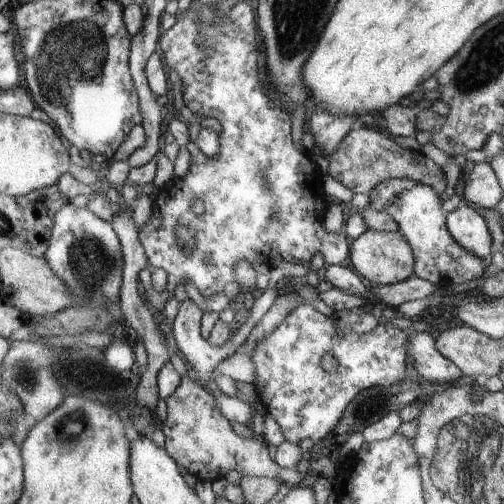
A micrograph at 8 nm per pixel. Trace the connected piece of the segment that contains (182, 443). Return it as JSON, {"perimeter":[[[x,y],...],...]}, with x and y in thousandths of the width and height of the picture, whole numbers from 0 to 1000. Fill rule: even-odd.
{"perimeter":[[[373,742],[359,746],[353,770],[327,796],[333,817],[329,833],[315,845],[327,861],[325,889],[373,937],[375,946],[423,956],[446,946],[456,933],[468,933],[484,944],[542,948],[585,962],[605,948],[607,940],[591,937],[585,927],[556,929],[536,907],[530,879],[516,867],[472,863],[433,810],[433,794],[417,772],[401,770]]]}

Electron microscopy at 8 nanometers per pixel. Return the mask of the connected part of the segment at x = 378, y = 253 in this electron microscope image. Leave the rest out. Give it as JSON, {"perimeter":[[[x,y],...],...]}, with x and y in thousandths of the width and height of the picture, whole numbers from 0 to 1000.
{"perimeter":[[[732,454],[722,460],[702,476],[700,484],[694,484],[690,526],[738,565],[784,565],[825,544],[825,510],[819,506],[812,478],[794,458],[750,460]]]}

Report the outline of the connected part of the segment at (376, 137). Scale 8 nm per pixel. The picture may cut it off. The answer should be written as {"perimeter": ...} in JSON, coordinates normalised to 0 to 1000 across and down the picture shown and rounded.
{"perimeter":[[[714,244],[690,260],[671,294],[659,302],[651,339],[661,357],[675,361],[702,383],[730,385],[746,365],[778,353],[813,353],[849,365],[873,393],[883,389],[881,377],[887,369],[885,345],[877,331],[849,315],[833,298],[804,296],[790,286],[788,276],[766,262]]]}

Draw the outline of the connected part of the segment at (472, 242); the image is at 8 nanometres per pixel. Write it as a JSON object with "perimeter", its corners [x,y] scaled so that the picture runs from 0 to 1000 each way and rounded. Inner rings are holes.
{"perimeter":[[[927,405],[893,421],[889,450],[901,476],[907,476],[925,500],[938,500],[956,516],[974,512],[976,468],[972,468],[960,429],[954,429],[942,411]]]}

